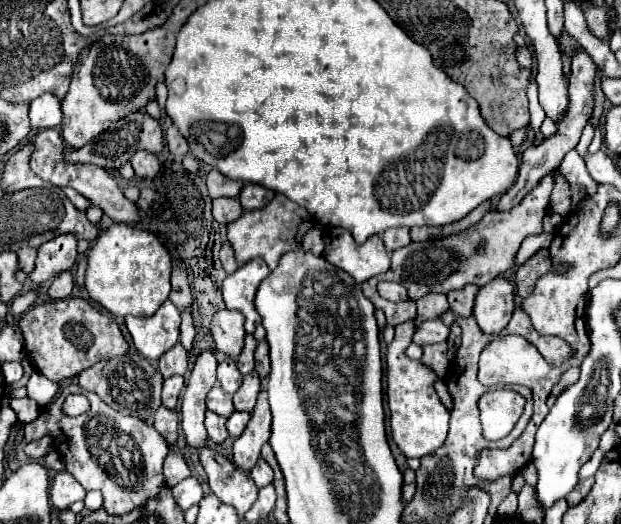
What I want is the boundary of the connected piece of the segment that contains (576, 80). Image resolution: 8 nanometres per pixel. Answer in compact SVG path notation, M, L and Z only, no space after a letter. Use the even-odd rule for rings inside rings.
M578 52L572 60L572 74L570 74L570 84L568 84L568 108L566 112L558 118L556 124L556 134L554 136L548 136L544 138L538 146L528 146L524 152L522 152L522 164L520 164L520 170L518 170L518 176L516 176L516 182L512 184L512 188L498 200L498 210L510 210L514 208L516 204L522 202L522 198L538 184L538 178L546 176L546 172L550 170L556 170L562 162L562 158L572 150L576 148L578 140L580 140L580 134L582 134L582 128L588 120L588 116L592 114L592 106L594 106L594 92L592 92L592 82L596 78L596 64L592 62L592 58L584 52Z

